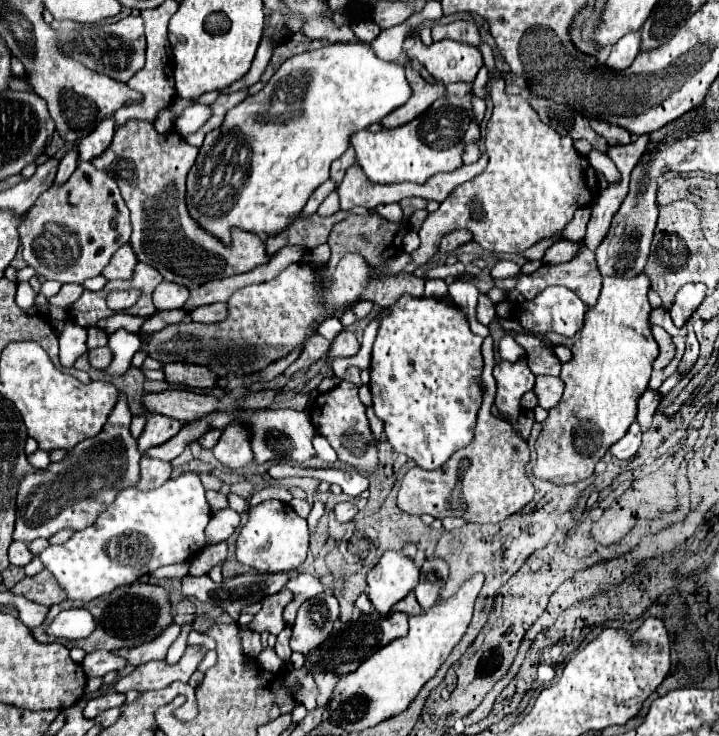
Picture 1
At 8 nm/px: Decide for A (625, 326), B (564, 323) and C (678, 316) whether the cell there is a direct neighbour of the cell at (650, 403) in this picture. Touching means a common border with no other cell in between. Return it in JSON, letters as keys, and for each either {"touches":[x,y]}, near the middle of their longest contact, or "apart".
{"A":{"touches":[637,403]},"B":"apart","C":"apart"}

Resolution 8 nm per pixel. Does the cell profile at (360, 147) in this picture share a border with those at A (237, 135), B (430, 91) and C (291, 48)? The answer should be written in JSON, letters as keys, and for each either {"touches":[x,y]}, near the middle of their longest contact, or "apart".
{"A":{"touches":[354,132]},"B":{"touches":[415,117]},"C":"apart"}

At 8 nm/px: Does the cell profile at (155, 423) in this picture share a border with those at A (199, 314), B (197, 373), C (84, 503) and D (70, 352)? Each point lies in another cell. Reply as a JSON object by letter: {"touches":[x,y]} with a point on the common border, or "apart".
{"A":"apart","B":"apart","C":{"touches":[138,448]},"D":"apart"}

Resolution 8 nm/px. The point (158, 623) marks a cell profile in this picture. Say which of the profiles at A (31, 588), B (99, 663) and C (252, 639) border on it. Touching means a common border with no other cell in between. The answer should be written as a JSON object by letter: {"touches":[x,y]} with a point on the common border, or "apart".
{"A":{"touches":[57,603]},"B":{"touches":[101,648]},"C":"apart"}

